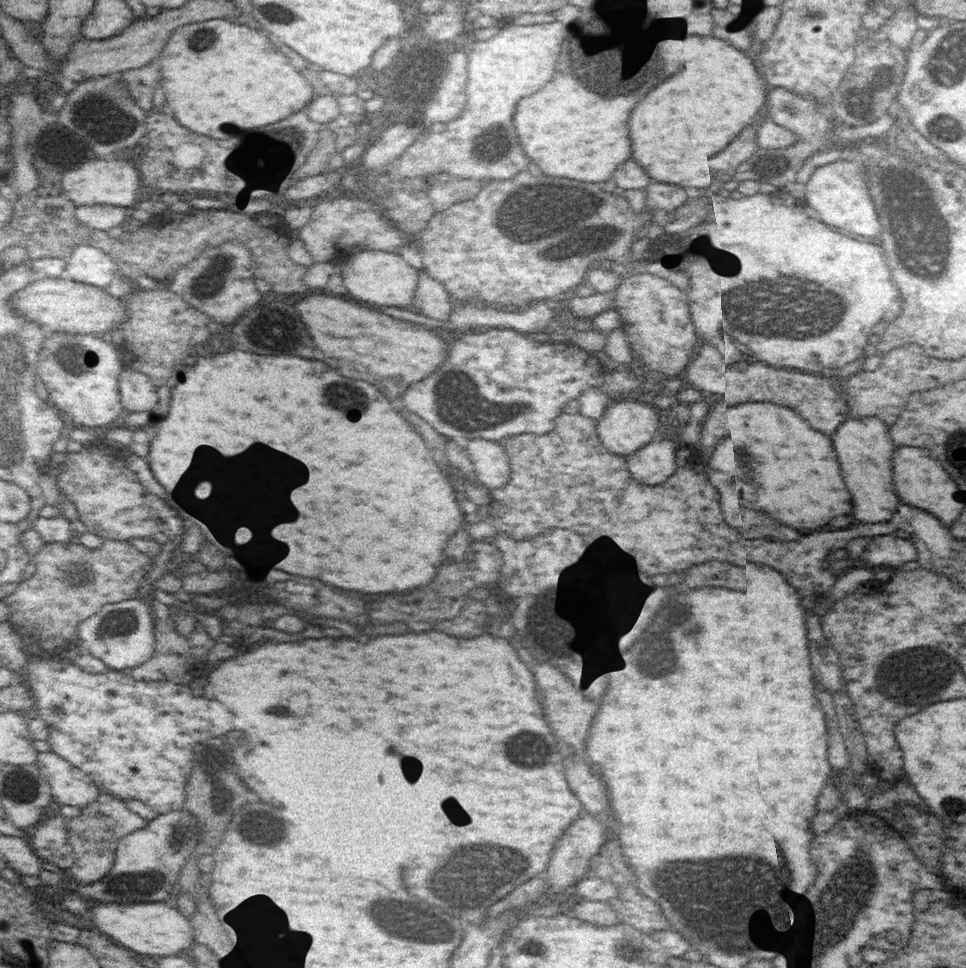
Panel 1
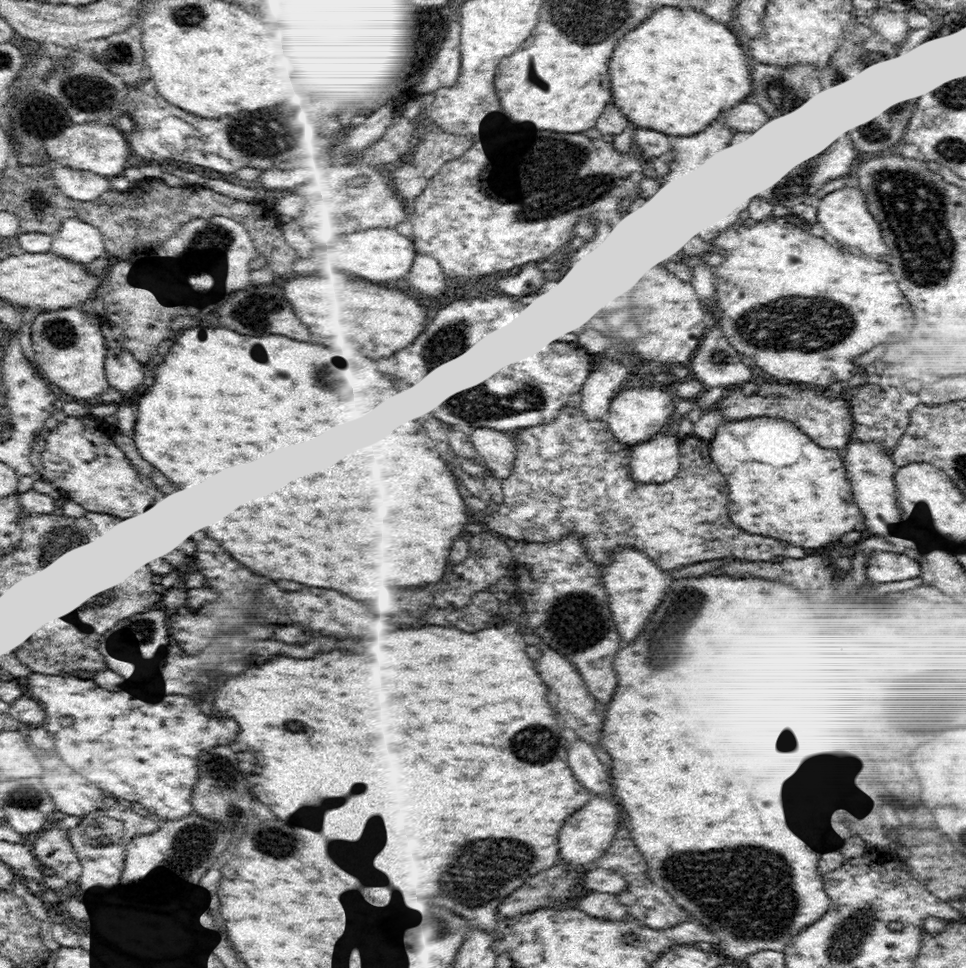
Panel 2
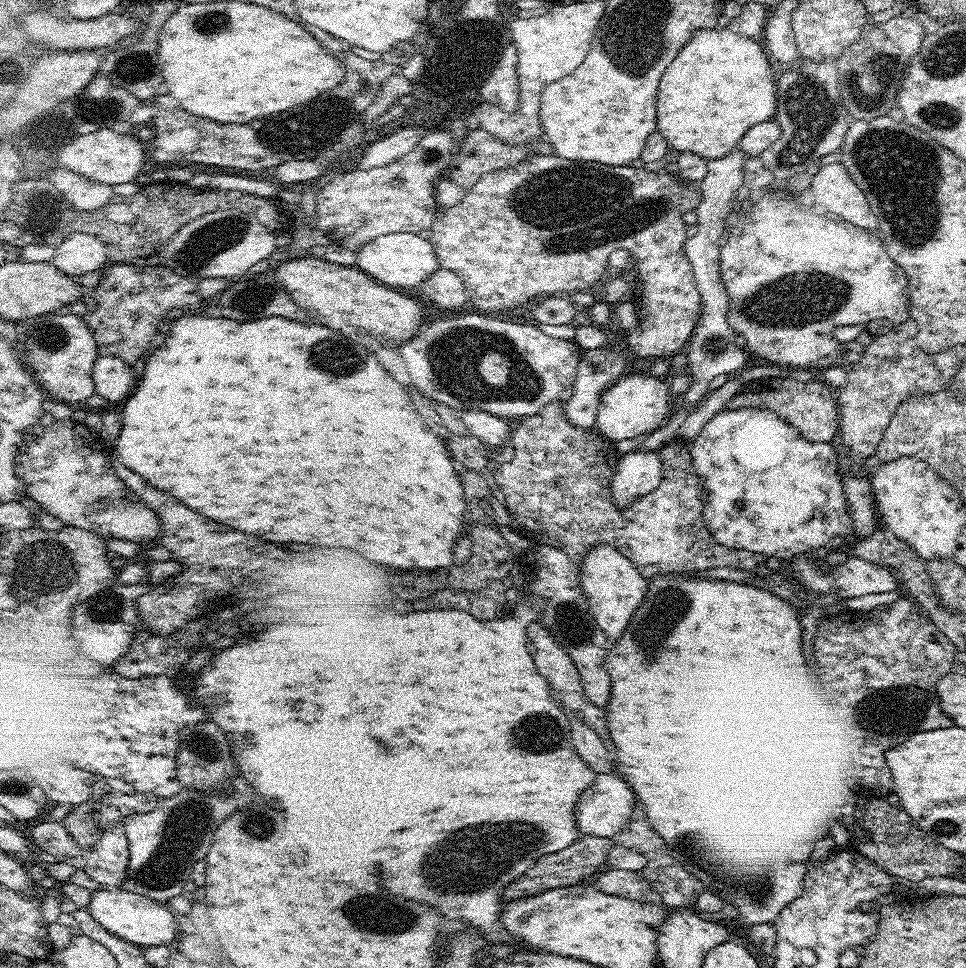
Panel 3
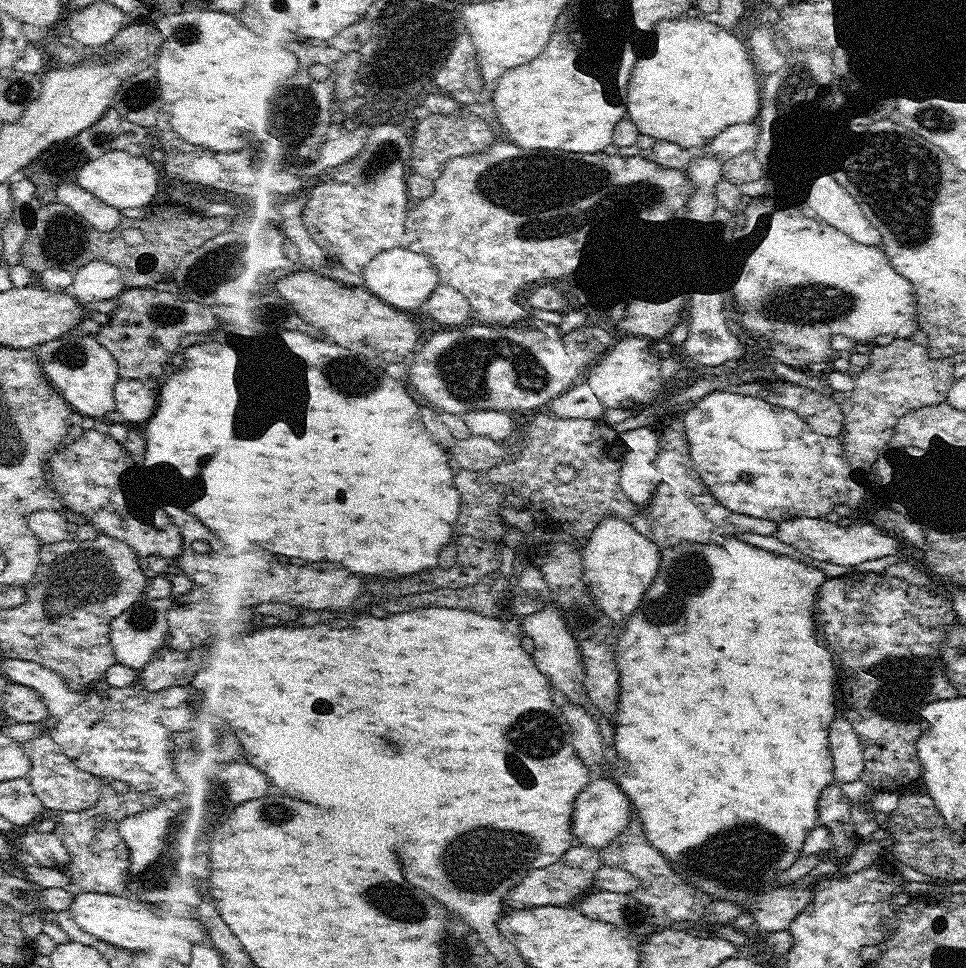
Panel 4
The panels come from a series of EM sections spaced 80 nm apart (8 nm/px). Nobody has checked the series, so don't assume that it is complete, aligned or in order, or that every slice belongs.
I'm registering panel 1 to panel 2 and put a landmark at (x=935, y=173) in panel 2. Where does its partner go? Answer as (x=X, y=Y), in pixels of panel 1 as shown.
(x=925, y=152)

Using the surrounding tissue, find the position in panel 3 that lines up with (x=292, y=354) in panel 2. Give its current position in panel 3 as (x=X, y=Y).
(x=288, y=337)

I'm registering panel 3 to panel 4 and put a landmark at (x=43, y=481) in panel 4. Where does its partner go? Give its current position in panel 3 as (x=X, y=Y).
(x=10, y=466)

